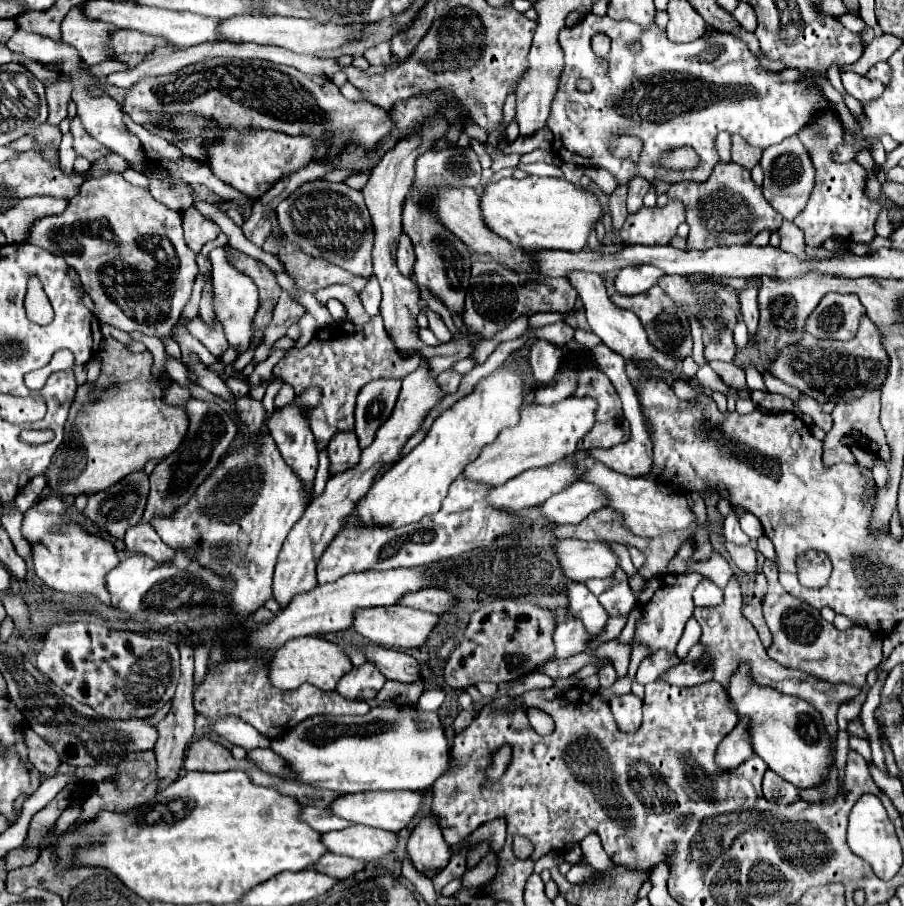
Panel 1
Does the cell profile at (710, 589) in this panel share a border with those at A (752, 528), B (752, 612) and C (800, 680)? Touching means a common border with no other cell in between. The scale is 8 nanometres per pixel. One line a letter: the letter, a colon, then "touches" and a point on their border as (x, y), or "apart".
A: apart
B: apart
C: touches (715, 605)

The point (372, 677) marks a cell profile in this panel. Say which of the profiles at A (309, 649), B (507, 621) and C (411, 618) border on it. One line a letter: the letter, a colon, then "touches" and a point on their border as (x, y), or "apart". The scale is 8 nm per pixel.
A: touches (341, 677)
B: apart
C: apart

